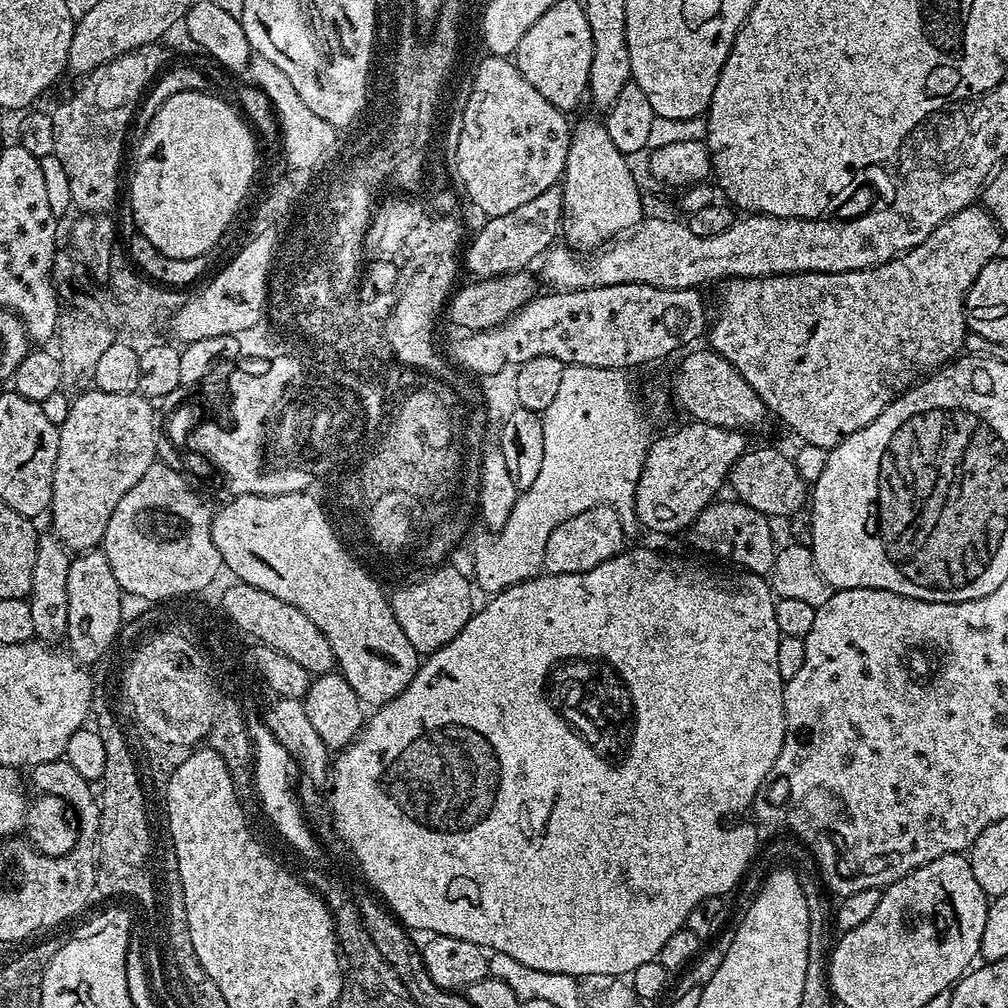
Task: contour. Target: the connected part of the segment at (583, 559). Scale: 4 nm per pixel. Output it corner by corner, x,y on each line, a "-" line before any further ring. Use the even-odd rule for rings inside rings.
599,504
590,510
582,510
582,514
574,514
574,518
566,518
566,522
559,524
554,534
550,534
543,571
550,576
582,574
586,570
594,570
594,566
602,566
602,562
614,558
625,548
624,527
616,509
608,504

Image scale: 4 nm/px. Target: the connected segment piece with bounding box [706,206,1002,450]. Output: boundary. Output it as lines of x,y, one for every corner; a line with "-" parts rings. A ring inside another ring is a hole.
973,206
958,210
958,214
946,218
946,222
942,222
942,226
938,226
938,230
934,230
934,234
926,238
926,242
873,268
859,268
853,272
785,272
775,276
729,278
719,285
716,308
714,304
714,319
706,333
707,343
712,351
726,358
726,362
730,362
730,366
734,366
734,370
738,370
738,374
742,374
742,378
750,382
750,386
754,386
758,398
762,398
769,413
773,417
777,416
794,435
801,436
799,439
803,443
831,450
850,434
870,426
870,422
874,422
874,418
878,418
878,414
882,414
886,406
890,406
890,402
901,392
907,392
921,378
931,376
936,369
956,359
964,348
966,335
964,299
968,296
970,286
974,286
974,278
982,274
982,266
1001,255
1000,239
1002,233
991,212
983,206

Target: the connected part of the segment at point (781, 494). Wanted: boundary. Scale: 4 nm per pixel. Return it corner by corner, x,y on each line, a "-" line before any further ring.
749,447
734,462
730,473
730,488
734,491
735,499
741,500
746,506
750,506
754,510
758,510
762,515
769,518
777,518
776,516
792,516
795,512
805,511
806,505
810,500
810,484
802,478
802,474
798,474
796,469
796,461
791,455
788,456
784,452
779,452
776,448
755,448

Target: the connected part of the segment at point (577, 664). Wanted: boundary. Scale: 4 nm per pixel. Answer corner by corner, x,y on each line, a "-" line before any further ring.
556,656
548,668
544,668
544,680
540,680
540,700
544,700
544,705
552,711
552,716
596,756
608,768
618,770
628,764
629,758
636,756
638,746
638,729
640,728
640,708
636,704
636,692
632,692
632,684
628,681
628,676
620,672
616,664
612,664
612,659
605,656

